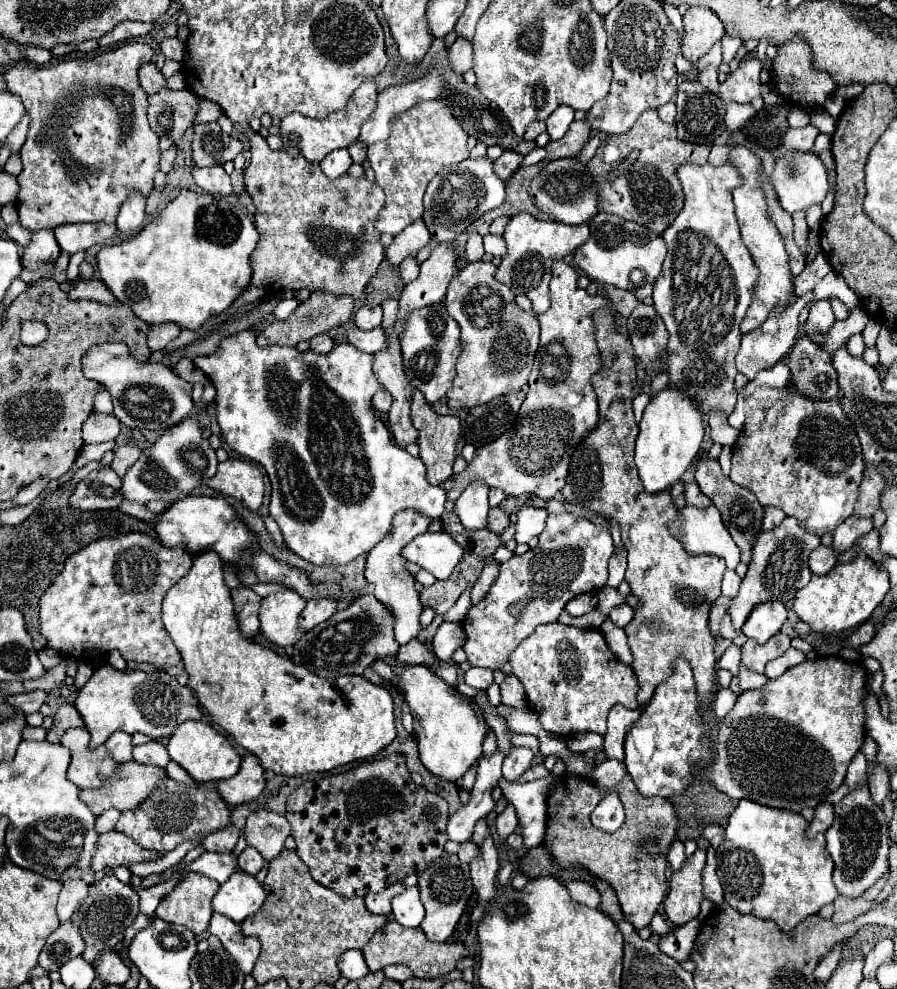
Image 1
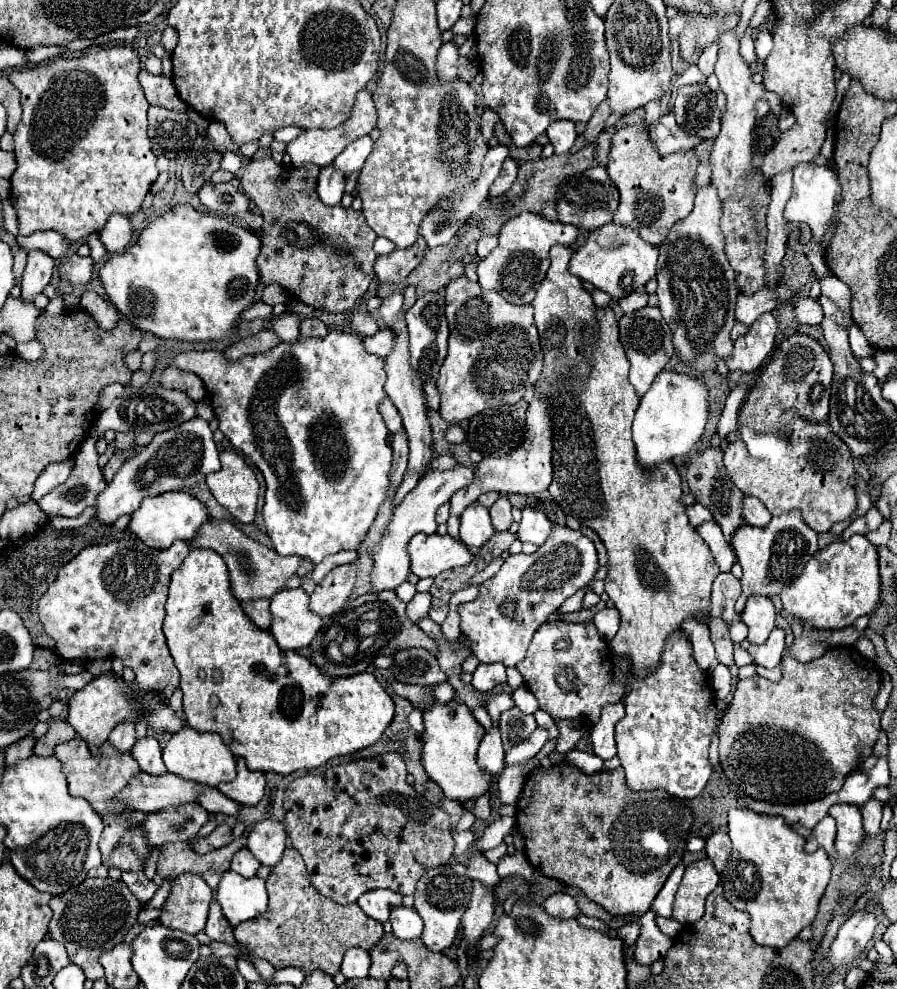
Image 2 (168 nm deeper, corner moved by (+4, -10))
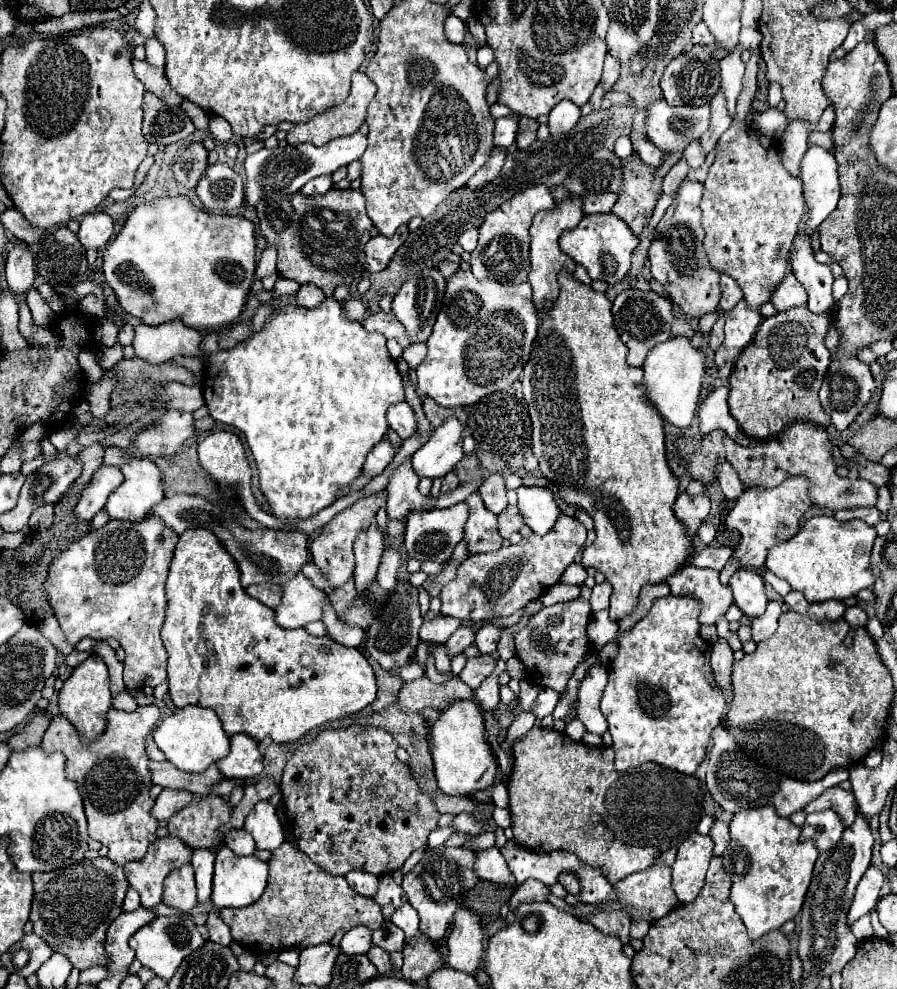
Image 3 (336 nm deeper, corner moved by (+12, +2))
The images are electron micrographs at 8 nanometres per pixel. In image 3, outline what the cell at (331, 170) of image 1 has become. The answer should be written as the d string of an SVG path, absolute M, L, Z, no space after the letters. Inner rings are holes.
M324 174L324 176L318 176L316 180L310 180L304 188L302 188L302 194L308 194L308 196L314 196L314 194L326 194L330 188L332 188L332 176L330 174Z

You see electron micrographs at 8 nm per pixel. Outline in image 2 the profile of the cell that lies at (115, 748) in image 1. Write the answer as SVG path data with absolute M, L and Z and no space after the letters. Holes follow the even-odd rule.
M126 720L126 722L120 722L112 732L110 732L110 738L108 738L110 744L116 746L116 750L120 752L130 752L134 742L136 742L136 732L134 732L134 722Z

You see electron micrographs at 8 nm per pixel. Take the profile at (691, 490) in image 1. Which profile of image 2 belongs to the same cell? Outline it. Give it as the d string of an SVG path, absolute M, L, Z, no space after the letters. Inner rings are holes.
M696 502L694 506L688 506L686 512L688 512L688 518L690 518L690 526L694 526L694 528L712 520L712 512L706 506L702 506L700 502Z

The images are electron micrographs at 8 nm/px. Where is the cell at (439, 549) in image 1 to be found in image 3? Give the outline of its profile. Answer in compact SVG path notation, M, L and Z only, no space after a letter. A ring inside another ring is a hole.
M464 502L446 508L446 510L428 510L428 512L414 512L408 518L406 524L406 536L404 536L404 550L408 558L416 558L420 562L434 560L434 562L446 562L456 548L458 542L464 540L464 524L466 524L468 508Z

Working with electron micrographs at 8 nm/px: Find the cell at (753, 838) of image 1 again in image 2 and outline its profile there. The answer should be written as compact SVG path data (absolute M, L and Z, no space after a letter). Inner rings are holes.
M732 808L728 814L728 828L734 850L724 872L720 874L724 898L728 898L734 908L750 914L750 936L756 944L784 948L792 938L796 938L802 928L806 928L814 920L818 902L830 880L830 858L824 848L818 848L814 854L804 852L806 838L796 834L796 830L788 826L780 816L760 816L748 808Z

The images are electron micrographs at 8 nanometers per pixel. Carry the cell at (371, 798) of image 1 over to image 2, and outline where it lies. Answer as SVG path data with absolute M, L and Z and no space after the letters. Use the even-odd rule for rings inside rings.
M396 752L336 764L322 774L296 778L286 788L284 810L288 836L292 838L292 846L302 854L314 888L338 904L352 904L374 888L414 894L416 882L428 868L448 864L452 858L454 840L448 814L406 782L406 766Z

